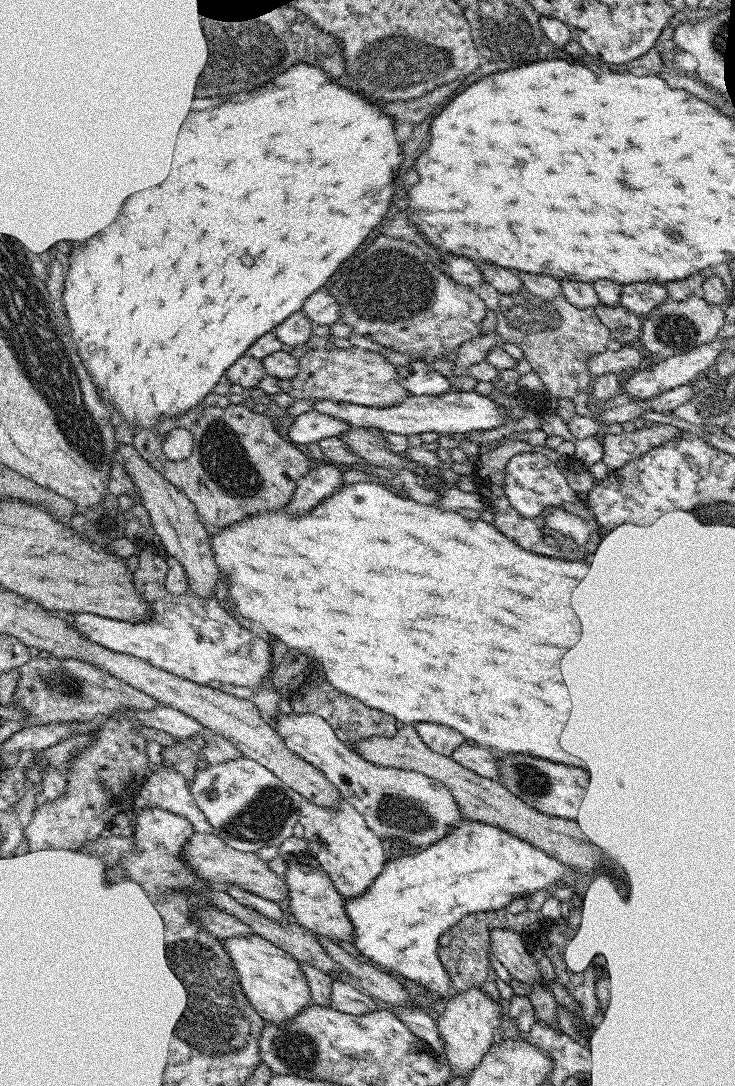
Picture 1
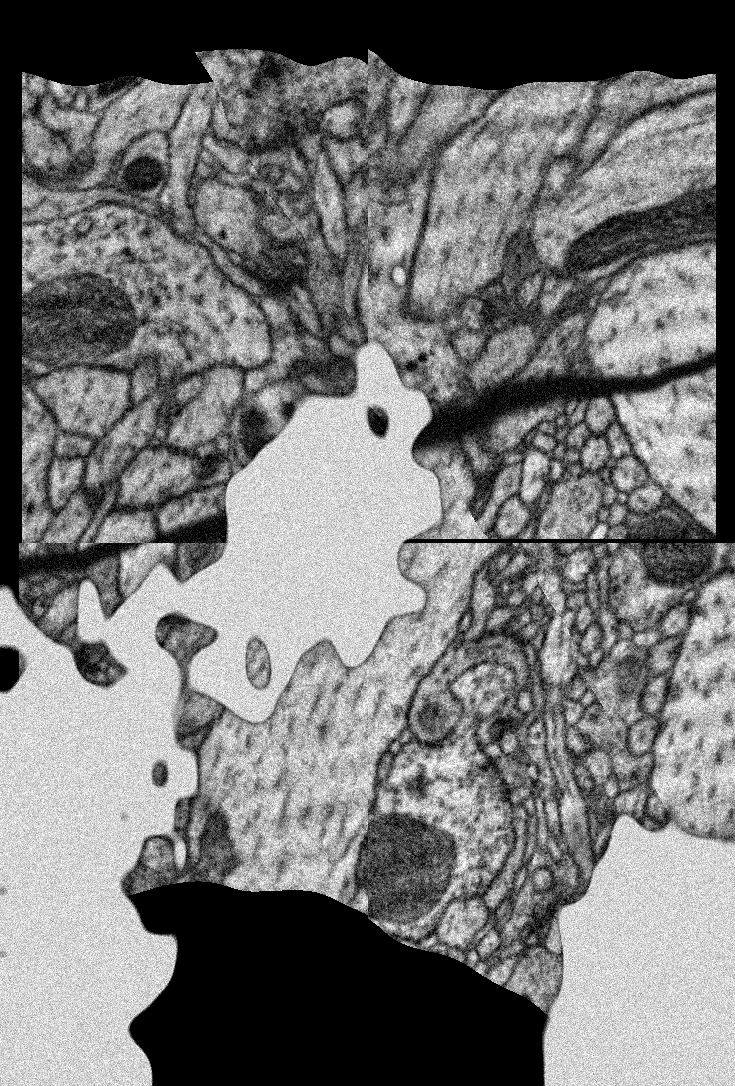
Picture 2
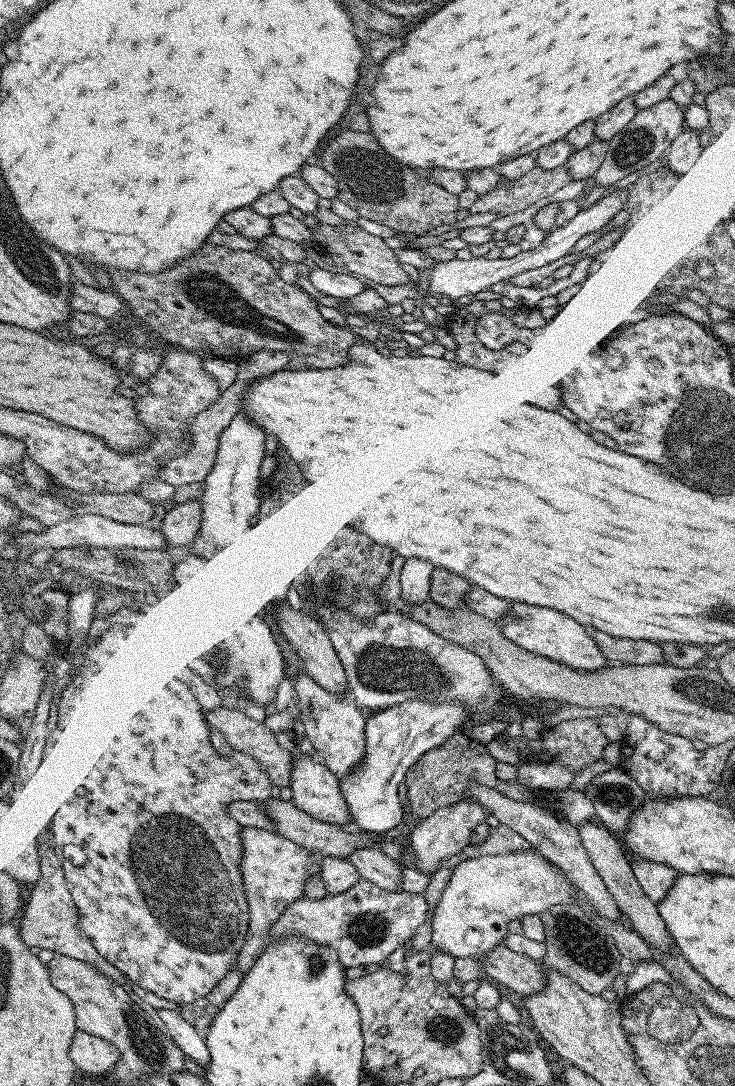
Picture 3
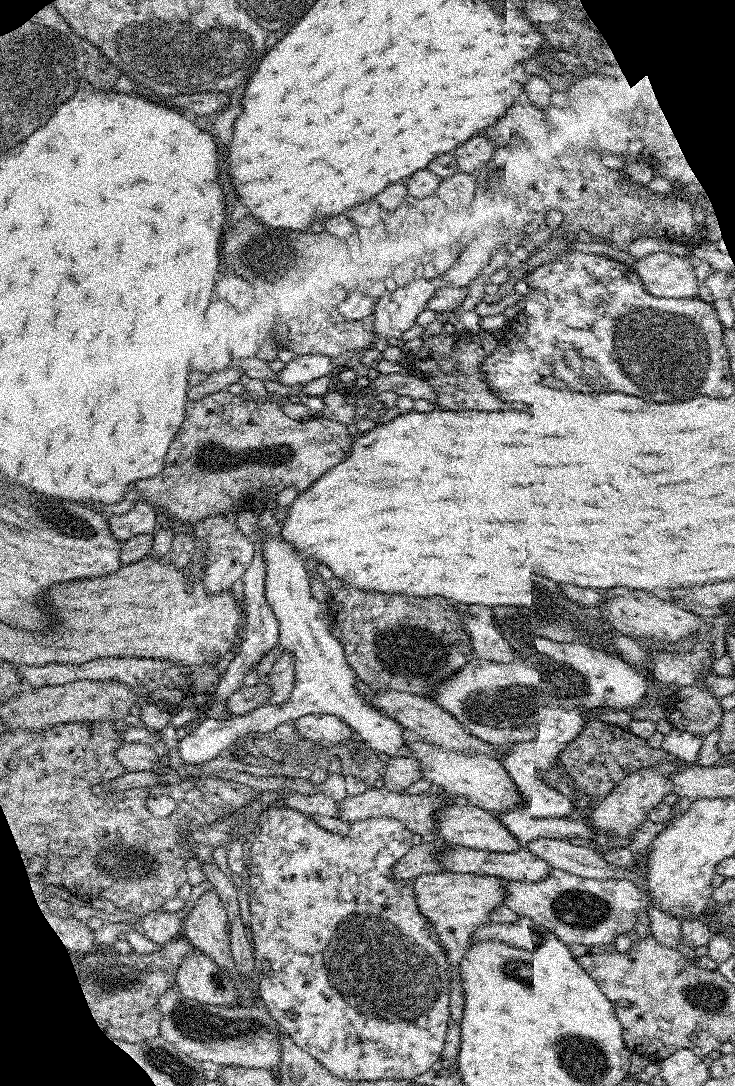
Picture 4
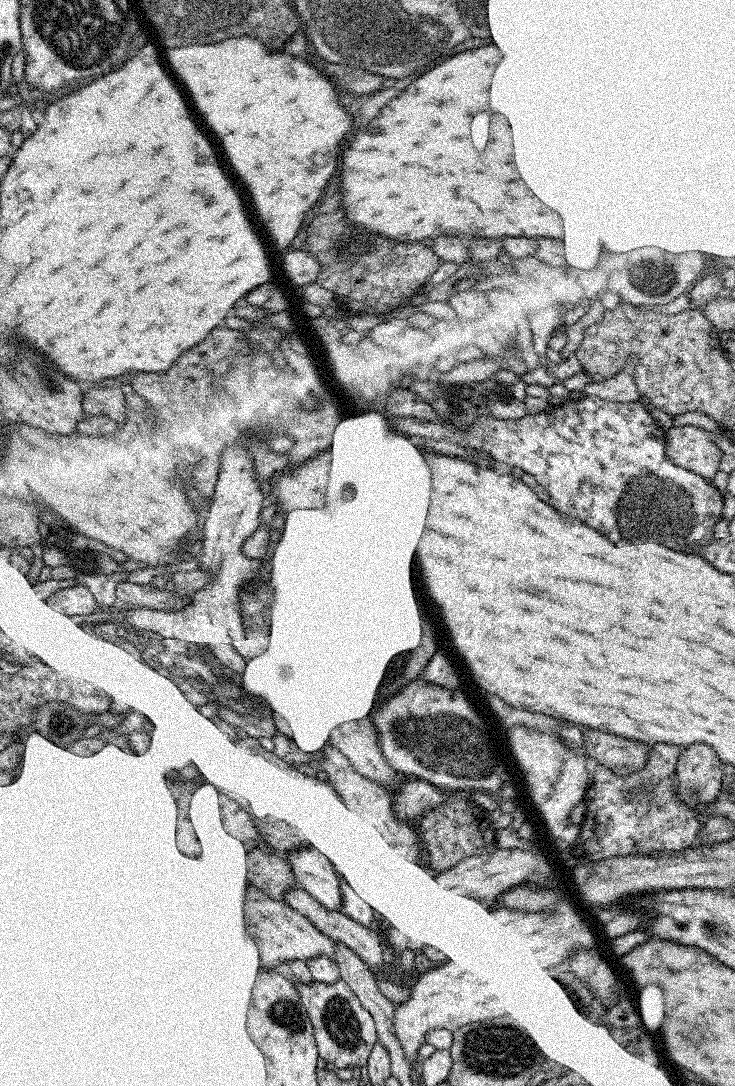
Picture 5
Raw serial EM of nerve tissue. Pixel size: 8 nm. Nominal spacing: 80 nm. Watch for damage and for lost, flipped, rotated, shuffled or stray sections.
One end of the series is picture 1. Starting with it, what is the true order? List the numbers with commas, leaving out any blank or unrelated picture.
1, 2, 3, 4, 5

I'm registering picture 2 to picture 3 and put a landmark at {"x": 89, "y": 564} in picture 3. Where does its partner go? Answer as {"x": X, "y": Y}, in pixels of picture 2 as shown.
{"x": 338, "y": 310}

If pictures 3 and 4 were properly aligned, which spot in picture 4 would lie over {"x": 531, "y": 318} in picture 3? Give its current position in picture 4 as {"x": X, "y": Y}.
{"x": 482, "y": 339}

